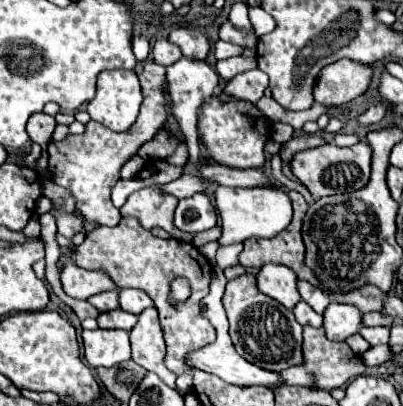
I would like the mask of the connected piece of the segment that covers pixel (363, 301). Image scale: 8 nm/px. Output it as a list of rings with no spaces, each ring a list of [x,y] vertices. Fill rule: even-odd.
[[[364,285],[360,289],[354,289],[354,293],[328,293],[328,295],[336,303],[356,305],[362,313],[380,311],[382,301],[384,301],[384,293],[380,289],[376,289],[376,287],[372,287],[372,285]]]

